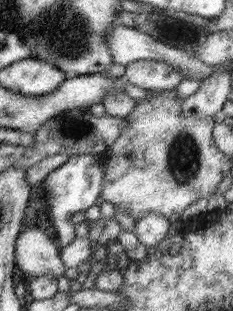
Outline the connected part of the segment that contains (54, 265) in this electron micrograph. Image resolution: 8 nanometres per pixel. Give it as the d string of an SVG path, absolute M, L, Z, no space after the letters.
M35 228L27 230L17 238L17 266L24 276L51 276L59 279L71 275L60 257L59 248L53 238L45 234L45 230Z

